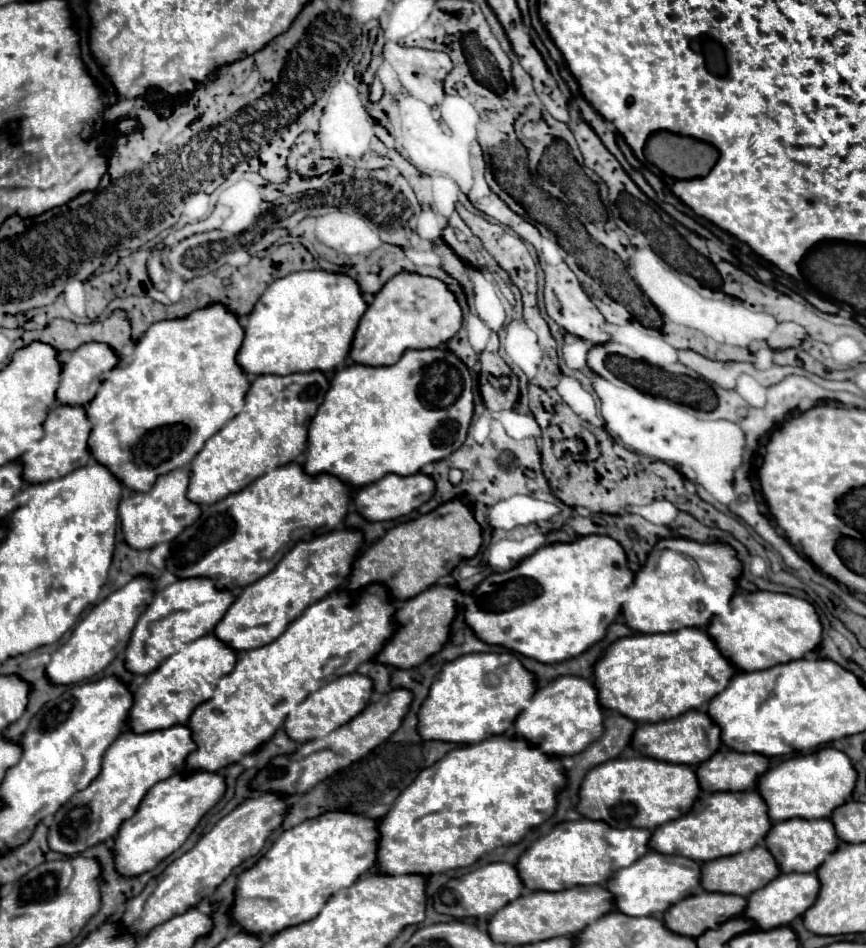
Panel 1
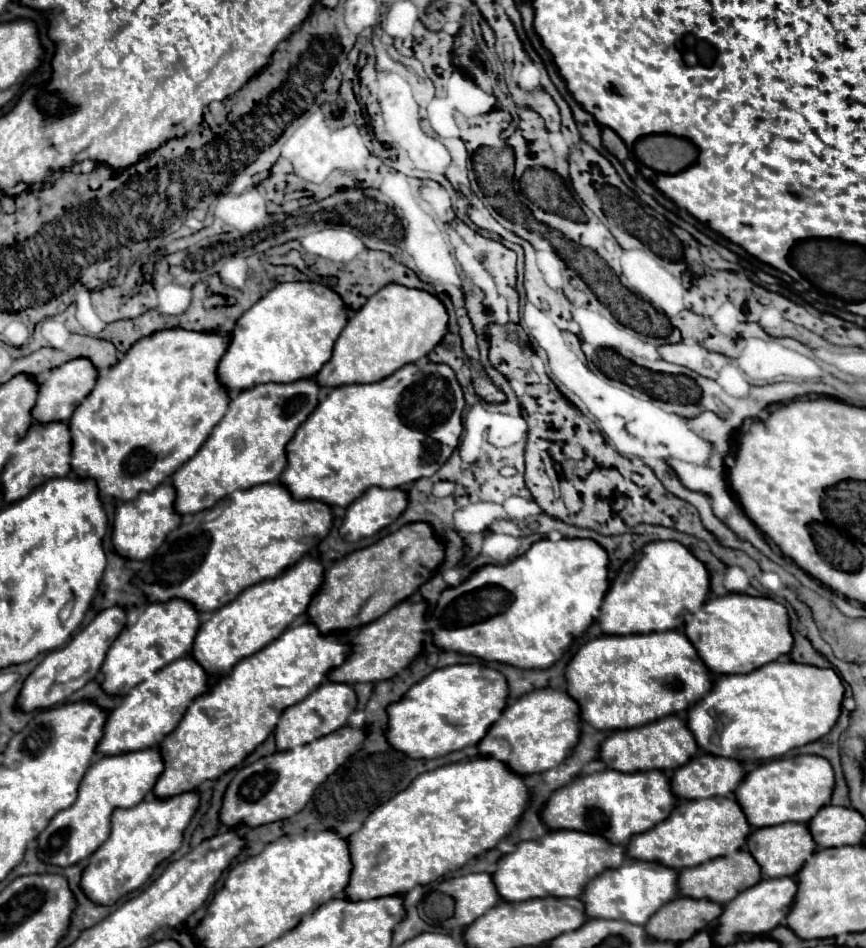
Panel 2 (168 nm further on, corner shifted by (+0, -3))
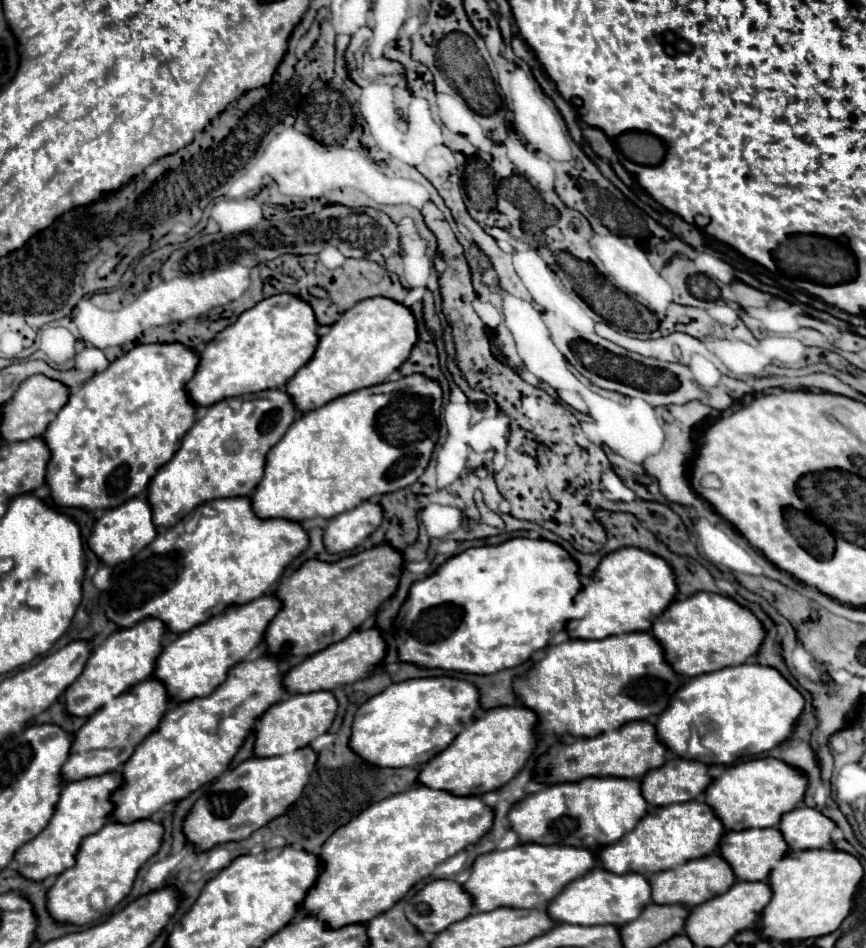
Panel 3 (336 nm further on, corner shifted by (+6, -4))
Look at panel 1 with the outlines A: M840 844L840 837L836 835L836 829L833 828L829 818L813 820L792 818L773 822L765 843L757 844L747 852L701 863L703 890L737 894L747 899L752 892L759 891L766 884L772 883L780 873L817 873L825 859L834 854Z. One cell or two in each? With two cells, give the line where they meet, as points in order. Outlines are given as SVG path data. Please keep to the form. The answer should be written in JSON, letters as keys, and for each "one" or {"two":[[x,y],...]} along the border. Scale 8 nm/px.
{"A":{"two":[[765,843],[767,849],[774,856],[781,872]]}}

